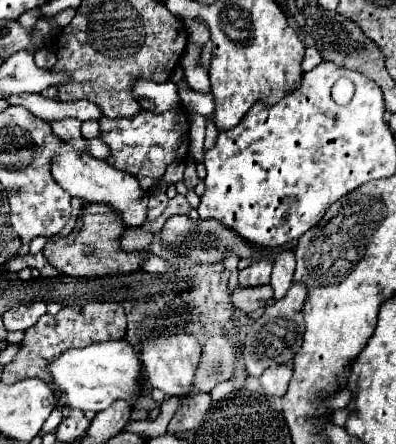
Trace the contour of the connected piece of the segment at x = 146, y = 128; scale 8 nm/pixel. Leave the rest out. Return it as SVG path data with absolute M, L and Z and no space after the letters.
M143 110L139 112L139 116L127 120L101 118L99 126L103 132L103 142L111 148L111 156L107 158L107 162L117 170L133 174L143 190L149 190L151 184L165 174L167 166L171 162L183 160L189 150L189 122L187 118L179 118L179 112L151 114L149 110Z

